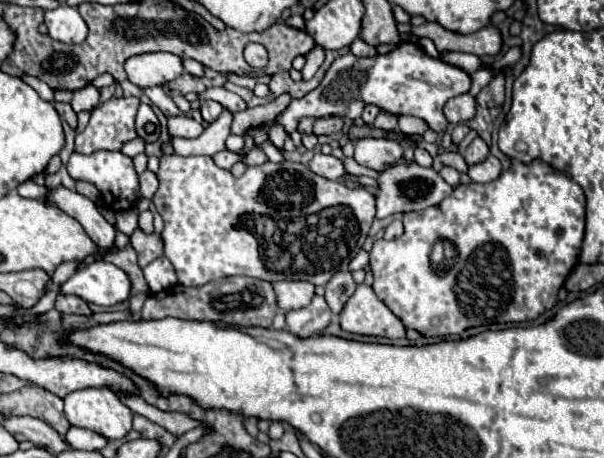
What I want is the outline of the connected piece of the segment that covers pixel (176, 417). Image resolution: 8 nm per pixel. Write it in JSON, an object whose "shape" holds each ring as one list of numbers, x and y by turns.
{"shape":[[120,396,120,400,132,412,138,412,138,414,146,416,148,420,156,422,158,426,162,426,164,430,168,430,174,436,182,436,184,432,188,432,188,430,192,430,192,428,196,428,196,426,202,424,200,420,194,420,194,418,190,418,184,412,164,412,164,410,158,410,156,406,144,402,140,396]]}

